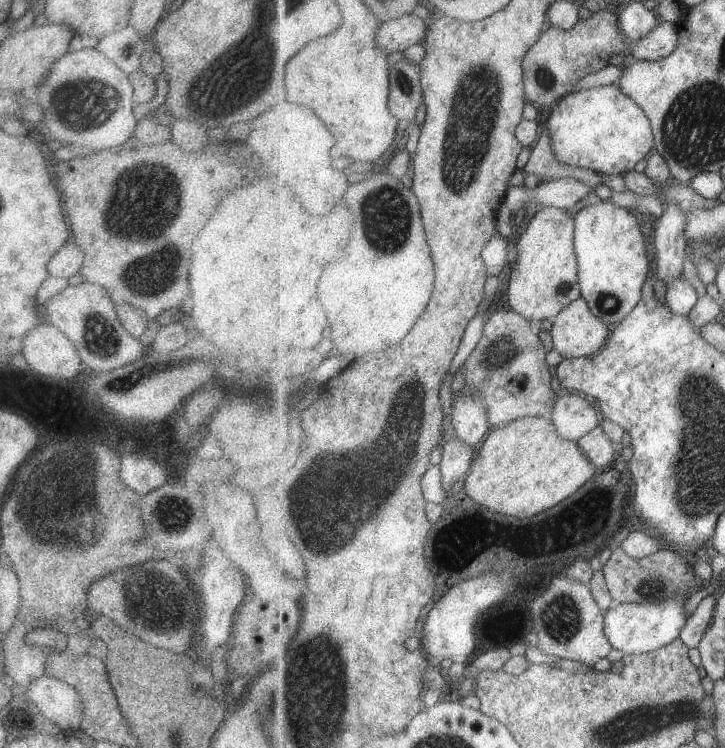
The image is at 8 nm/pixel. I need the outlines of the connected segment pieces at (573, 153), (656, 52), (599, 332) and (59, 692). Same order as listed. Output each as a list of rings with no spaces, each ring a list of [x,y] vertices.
[[[617,83],[573,90],[552,109],[545,122],[555,158],[561,164],[587,168],[597,174],[625,176],[639,160],[655,150],[654,129],[646,112]]]
[[[661,19],[661,22],[649,32],[649,36],[643,36],[635,44],[629,44],[629,55],[637,62],[641,60],[657,62],[673,54],[675,48],[679,48],[677,42],[679,42],[679,26]]]
[[[583,297],[566,306],[553,321],[553,348],[563,359],[589,358],[606,346],[612,327],[591,312]]]
[[[41,675],[24,686],[24,694],[38,711],[61,732],[80,728],[83,718],[83,704],[78,692],[59,679]]]

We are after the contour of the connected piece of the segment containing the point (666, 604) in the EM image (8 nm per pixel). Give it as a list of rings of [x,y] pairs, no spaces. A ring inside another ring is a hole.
[[[671,594],[669,598],[661,600],[659,604],[654,600],[649,604],[639,603],[619,603],[614,604],[606,612],[605,632],[607,638],[611,641],[611,646],[624,654],[649,654],[667,644],[671,644],[673,640],[677,640],[689,620],[689,612],[687,612],[687,602],[689,602],[689,594]]]

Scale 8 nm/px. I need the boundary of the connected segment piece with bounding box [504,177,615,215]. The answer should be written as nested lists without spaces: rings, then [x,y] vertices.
[[[561,177],[550,179],[549,182],[535,188],[527,186],[509,187],[504,202],[512,214],[523,208],[529,215],[531,212],[545,207],[571,208],[579,200],[587,198],[589,194],[596,194],[600,199],[608,200],[615,192],[604,183],[589,186],[581,180]]]

